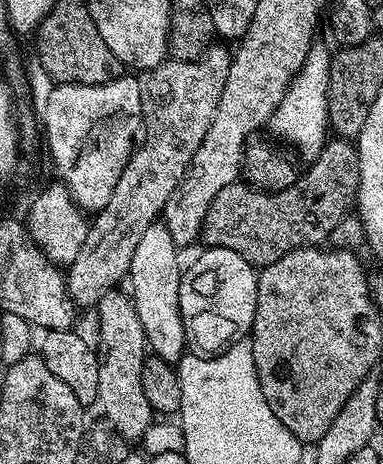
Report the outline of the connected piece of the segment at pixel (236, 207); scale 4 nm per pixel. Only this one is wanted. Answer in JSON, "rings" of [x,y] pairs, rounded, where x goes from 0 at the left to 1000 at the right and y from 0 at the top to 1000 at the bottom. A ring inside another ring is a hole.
{"rings":[[[859,300],[851,302],[849,319],[841,321],[807,366],[794,366],[791,377],[778,379],[775,392],[760,403],[749,403],[739,412],[718,412],[715,416],[695,416],[684,409],[661,405],[648,394],[611,394],[582,403],[569,418],[561,420],[559,433],[551,435],[546,453],[538,459],[530,502],[540,511],[608,511],[603,519],[603,534],[624,550],[634,550],[634,558],[645,558],[650,569],[663,575],[689,575],[718,567],[728,558],[739,558],[744,545],[757,545],[773,537],[822,537],[830,532],[877,532],[885,537],[911,537],[914,532],[932,532],[922,528],[945,526],[948,519],[948,487],[943,481],[943,457],[932,453],[932,414],[937,412],[937,334],[932,332],[932,315],[911,300]]]}

